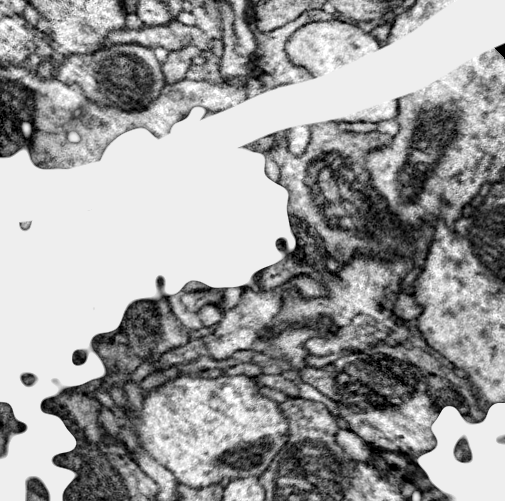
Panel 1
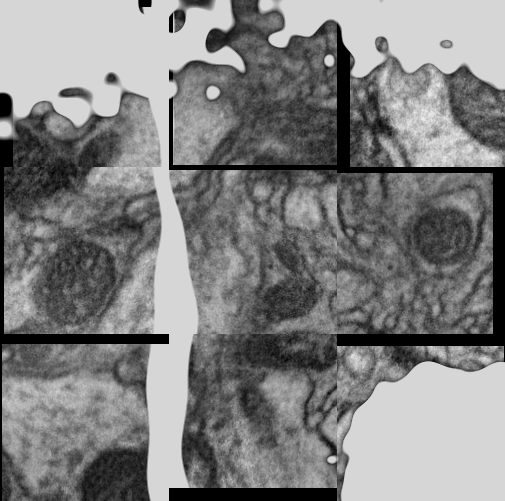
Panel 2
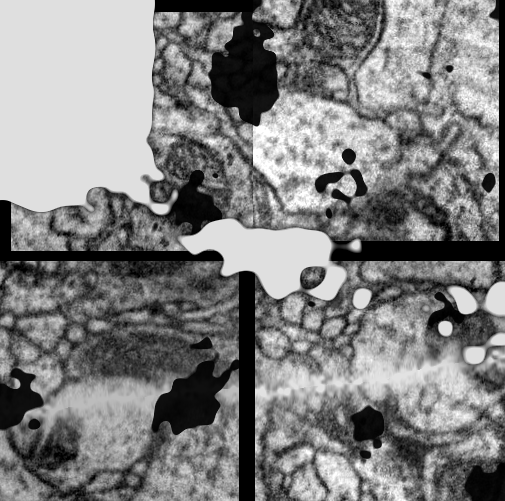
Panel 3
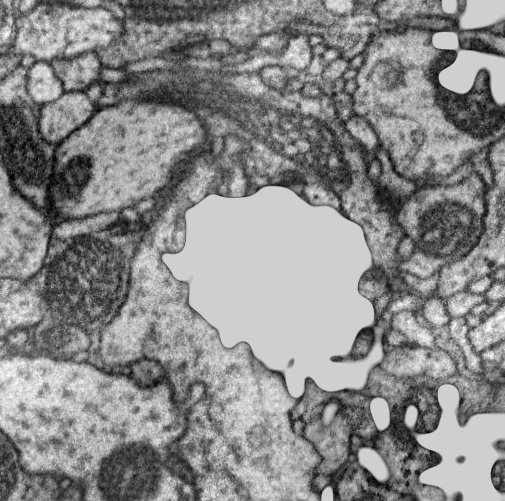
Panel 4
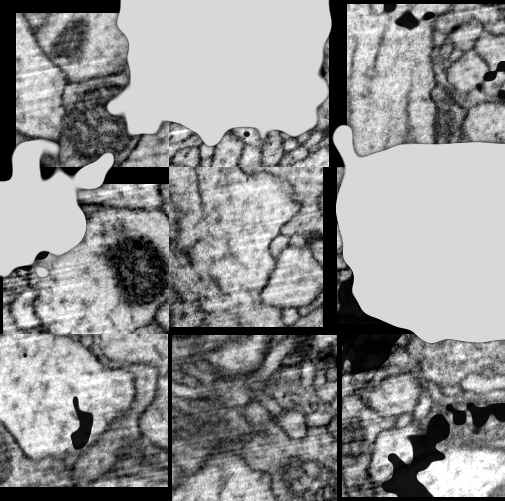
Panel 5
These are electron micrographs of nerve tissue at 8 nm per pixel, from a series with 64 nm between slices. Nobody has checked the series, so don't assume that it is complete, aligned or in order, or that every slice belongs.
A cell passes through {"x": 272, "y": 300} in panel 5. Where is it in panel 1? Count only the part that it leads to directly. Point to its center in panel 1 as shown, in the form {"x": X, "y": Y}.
{"x": 332, "y": 50}

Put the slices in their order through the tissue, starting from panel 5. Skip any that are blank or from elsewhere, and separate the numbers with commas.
5, 3, 4, 2, 1

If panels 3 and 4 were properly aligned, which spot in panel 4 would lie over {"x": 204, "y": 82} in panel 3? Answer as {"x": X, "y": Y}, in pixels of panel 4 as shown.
{"x": 436, "y": 321}

